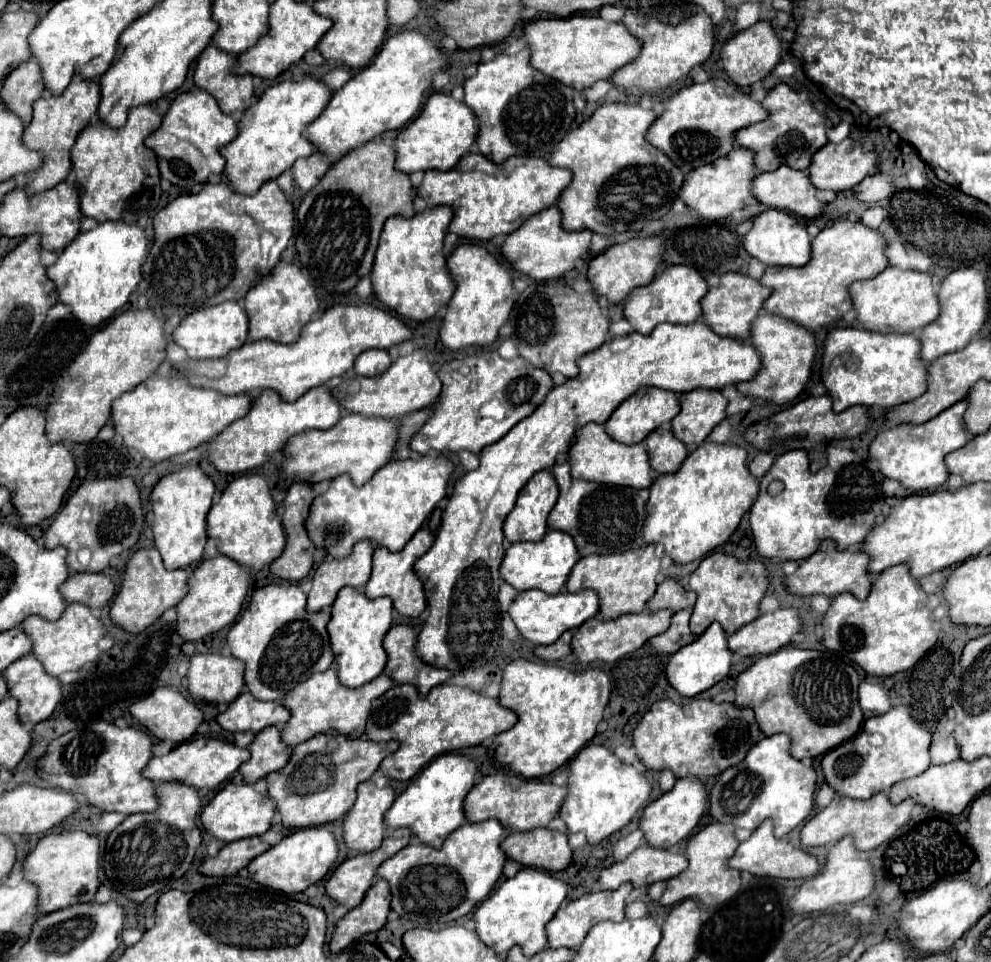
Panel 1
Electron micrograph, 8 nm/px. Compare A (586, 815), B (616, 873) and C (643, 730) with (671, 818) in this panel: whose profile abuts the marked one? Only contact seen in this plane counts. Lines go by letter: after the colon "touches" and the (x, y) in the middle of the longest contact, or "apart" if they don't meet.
A: touches (646, 805)
B: touches (658, 847)
C: touches (691, 776)

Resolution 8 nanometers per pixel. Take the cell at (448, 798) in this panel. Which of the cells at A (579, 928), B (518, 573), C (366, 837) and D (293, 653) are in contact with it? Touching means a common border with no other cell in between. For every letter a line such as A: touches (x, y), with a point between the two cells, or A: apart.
A: apart
B: apart
C: touches (386, 812)
D: apart

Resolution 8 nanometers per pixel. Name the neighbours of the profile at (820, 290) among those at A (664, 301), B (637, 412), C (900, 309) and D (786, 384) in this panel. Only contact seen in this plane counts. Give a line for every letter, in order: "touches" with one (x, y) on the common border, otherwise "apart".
A: apart
B: apart
C: touches (863, 279)
D: touches (789, 319)

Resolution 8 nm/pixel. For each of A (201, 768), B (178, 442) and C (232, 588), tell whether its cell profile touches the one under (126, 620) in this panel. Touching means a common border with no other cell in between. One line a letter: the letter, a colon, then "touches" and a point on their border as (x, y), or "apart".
A: apart
B: apart
C: touches (186, 591)

